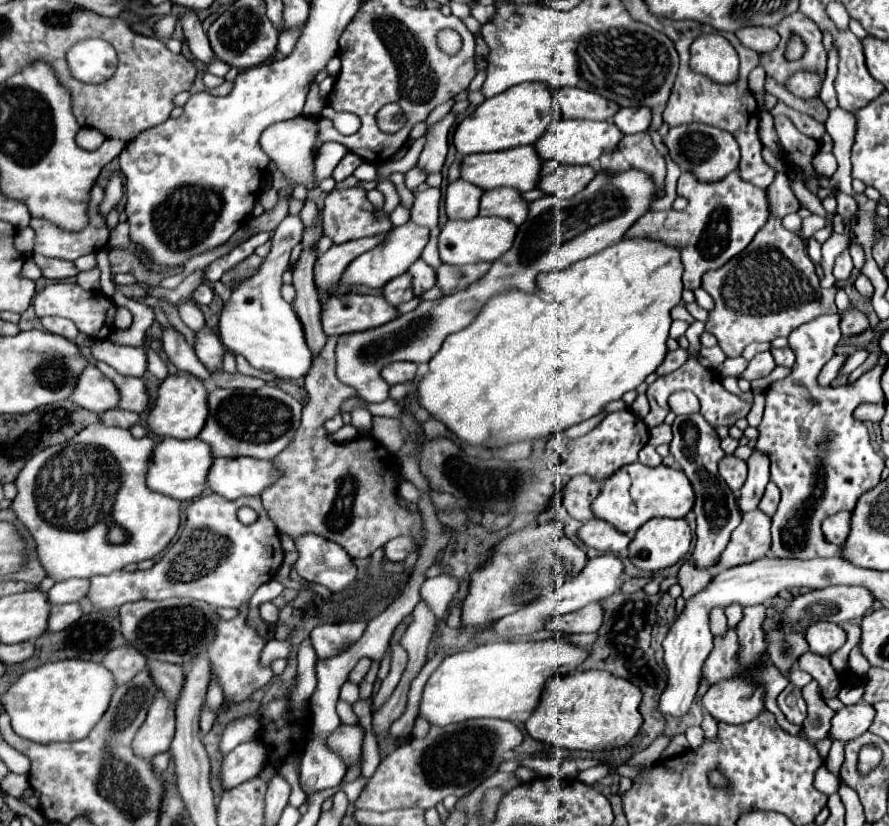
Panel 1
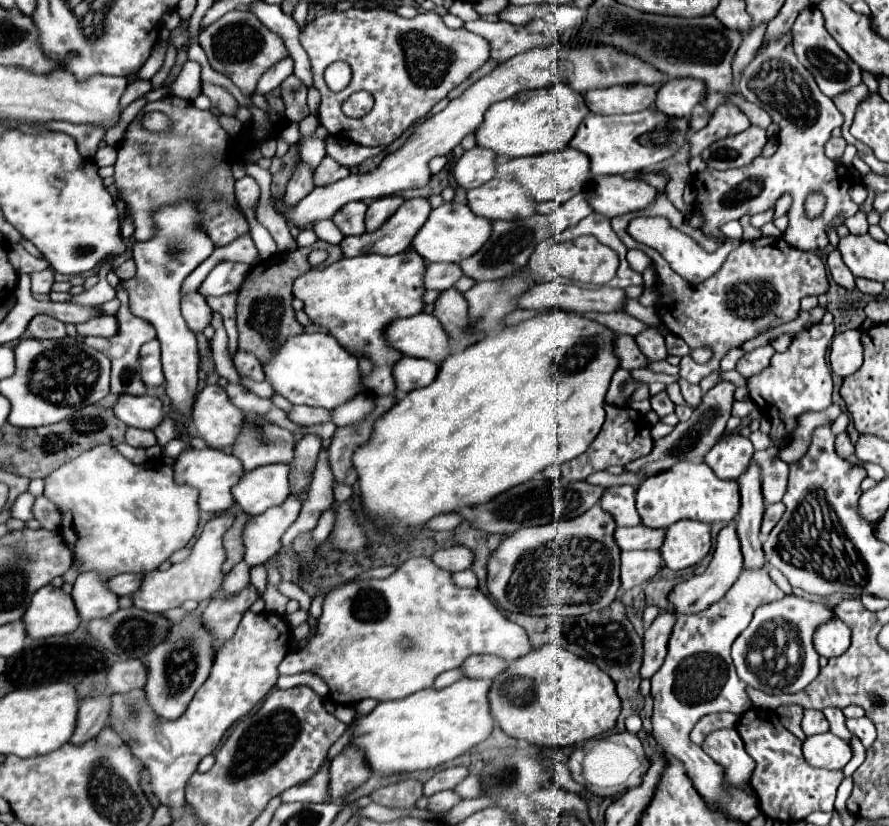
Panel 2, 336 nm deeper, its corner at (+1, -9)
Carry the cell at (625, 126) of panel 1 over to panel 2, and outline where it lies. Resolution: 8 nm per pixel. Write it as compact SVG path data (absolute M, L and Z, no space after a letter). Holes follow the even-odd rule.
M670 79L658 89L654 107L666 117L688 117L704 93L706 85L698 79Z

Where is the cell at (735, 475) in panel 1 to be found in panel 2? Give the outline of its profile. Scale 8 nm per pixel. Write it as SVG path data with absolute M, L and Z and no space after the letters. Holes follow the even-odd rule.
M728 435L720 439L708 453L706 453L706 465L722 477L730 481L738 481L742 477L742 469L750 465L754 455L754 447L748 437L742 435Z

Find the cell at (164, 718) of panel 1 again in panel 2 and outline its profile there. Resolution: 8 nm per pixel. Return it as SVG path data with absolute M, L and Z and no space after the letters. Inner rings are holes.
M184 619L174 625L174 629L168 633L166 641L156 645L142 661L148 669L148 681L146 681L146 701L150 701L150 707L154 707L154 713L158 717L174 721L178 719L188 703L192 701L196 689L206 681L210 669L212 669L212 647L210 647L210 635L202 627L200 619Z

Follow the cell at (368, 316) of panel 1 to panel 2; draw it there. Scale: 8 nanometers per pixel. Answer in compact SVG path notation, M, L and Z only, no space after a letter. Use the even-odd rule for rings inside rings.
M426 313L394 319L384 329L384 339L392 349L410 357L442 361L450 353L446 331L436 317Z

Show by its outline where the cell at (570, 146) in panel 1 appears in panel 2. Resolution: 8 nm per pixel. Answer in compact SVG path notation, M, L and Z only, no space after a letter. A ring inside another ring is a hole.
M646 109L634 115L610 115L600 117L588 113L576 135L570 141L572 149L586 153L592 161L592 175L628 175L640 169L662 163L672 157L684 143L688 131L686 119L672 119L656 113L654 109Z

